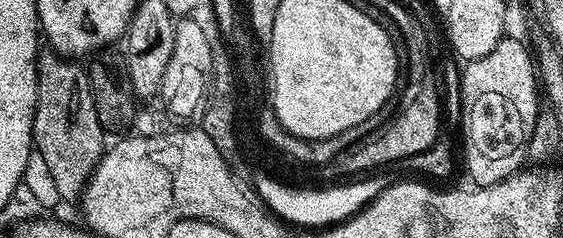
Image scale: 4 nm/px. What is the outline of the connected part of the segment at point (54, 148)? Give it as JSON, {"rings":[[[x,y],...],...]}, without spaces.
{"rings":[[[51,49],[41,50],[36,61],[36,112],[32,118],[32,145],[35,151],[42,153],[42,161],[46,161],[50,177],[54,177],[54,185],[64,201],[76,201],[83,196],[84,187],[106,150],[106,132],[100,126],[98,113],[94,109],[92,82],[88,79],[87,70],[76,63],[79,62],[65,61]]]}

